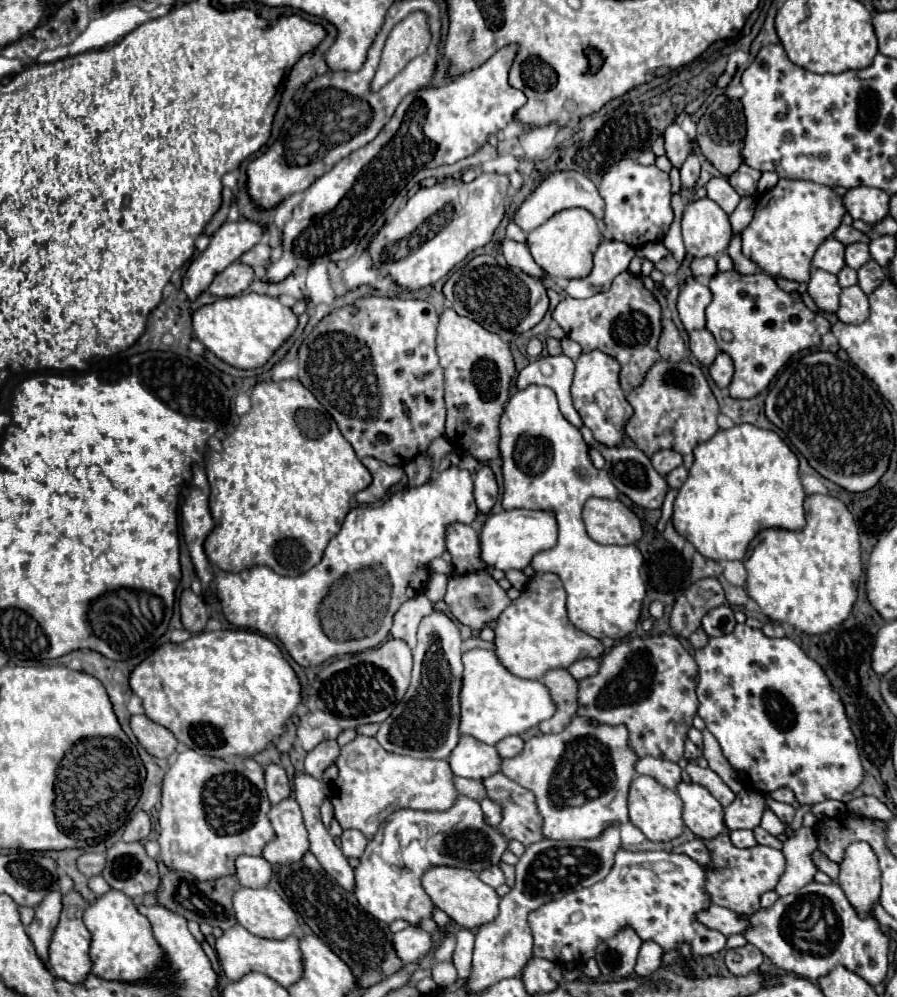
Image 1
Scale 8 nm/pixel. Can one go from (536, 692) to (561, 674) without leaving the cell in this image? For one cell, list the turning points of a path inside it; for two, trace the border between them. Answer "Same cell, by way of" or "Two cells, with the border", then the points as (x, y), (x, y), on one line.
Two cells, with the border (536, 729), (543, 720), (551, 718), (556, 710), (549, 691), (542, 681)

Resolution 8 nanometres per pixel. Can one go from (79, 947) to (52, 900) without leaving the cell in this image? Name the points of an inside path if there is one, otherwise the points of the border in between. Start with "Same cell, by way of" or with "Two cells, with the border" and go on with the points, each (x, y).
Two cells, with the border (48, 965), (48, 947), (54, 929), (56, 928), (56, 925), (59, 923), (61, 912), (63, 911), (62, 899), (64, 896), (64, 892)

